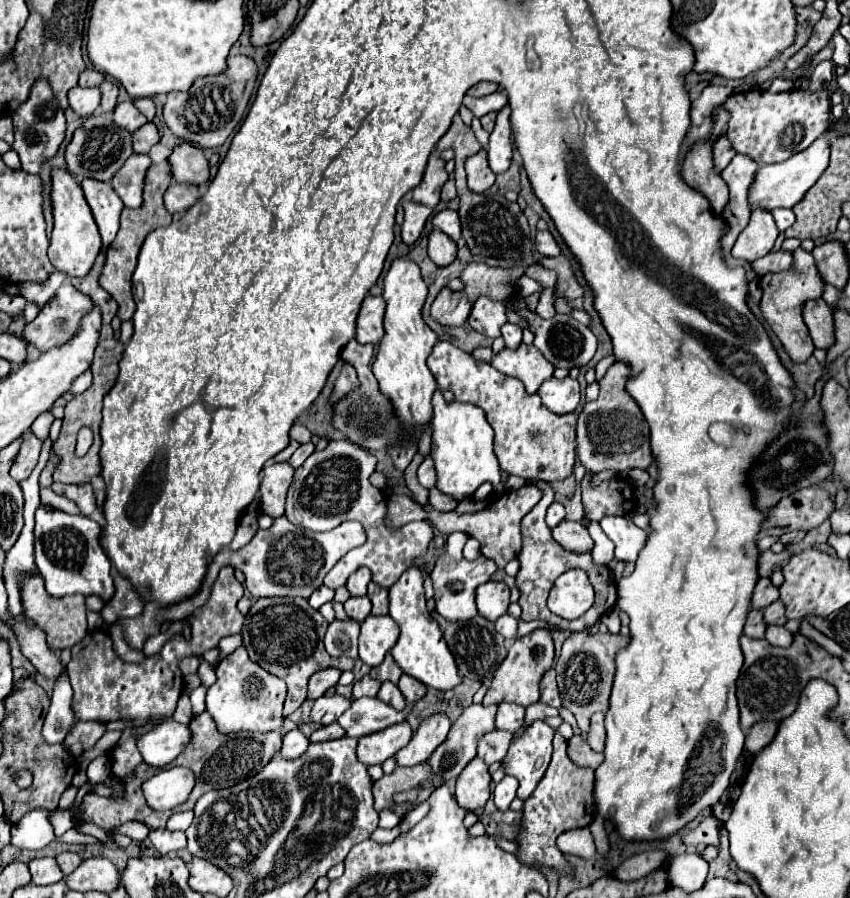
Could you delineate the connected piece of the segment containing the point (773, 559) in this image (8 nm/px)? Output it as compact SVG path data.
M770 550L760 552L760 556L758 556L758 574L760 576L762 574L770 576L774 570L780 570L788 562L788 558L790 558L788 552L780 552L780 554L772 554Z

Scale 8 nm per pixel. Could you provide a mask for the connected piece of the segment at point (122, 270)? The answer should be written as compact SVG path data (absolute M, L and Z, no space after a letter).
M162 162L162 164L152 164L150 170L148 170L148 176L146 176L146 186L144 186L144 204L136 210L132 208L124 208L122 210L122 216L120 216L120 230L116 234L116 240L110 244L108 248L108 254L106 254L106 264L104 264L104 270L100 274L100 286L108 290L108 294L118 302L118 316L120 320L130 320L136 306L134 306L134 298L132 298L132 272L136 268L136 258L138 258L138 252L142 248L142 242L144 238L154 230L154 228L160 228L160 226L170 226L172 222L172 216L166 212L164 208L164 202L162 202L162 196L166 192L166 188L170 186L172 178L170 178L170 168L168 168L168 162Z

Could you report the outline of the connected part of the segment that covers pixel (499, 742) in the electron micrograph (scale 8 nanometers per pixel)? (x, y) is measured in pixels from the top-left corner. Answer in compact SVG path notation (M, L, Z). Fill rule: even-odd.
M492 730L478 742L478 758L482 758L486 764L502 762L508 746L510 746L512 734L504 730Z

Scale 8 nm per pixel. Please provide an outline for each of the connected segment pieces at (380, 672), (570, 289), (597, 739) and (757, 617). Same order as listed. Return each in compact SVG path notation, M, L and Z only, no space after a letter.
M386 654L384 662L382 662L380 666L374 666L374 668L370 670L370 676L372 676L374 680L380 680L380 682L390 680L390 682L394 682L394 684L398 682L400 674L402 674L402 670L400 670L400 666L394 662L394 658L392 658L390 654Z
M566 256L562 258L556 258L556 260L550 260L550 258L542 258L540 260L542 266L548 266L550 270L556 270L558 272L558 284L556 284L556 294L558 296L564 296L568 300L574 300L574 298L582 298L584 290L582 286L578 284L576 276L574 276L574 270L572 270L572 264Z
M598 712L592 716L590 720L590 730L588 730L588 746L594 752L602 752L604 750L604 738L606 738L606 730L604 730L604 714Z
M750 610L746 624L744 624L744 636L748 638L762 638L766 630L766 624L762 620L762 610Z

